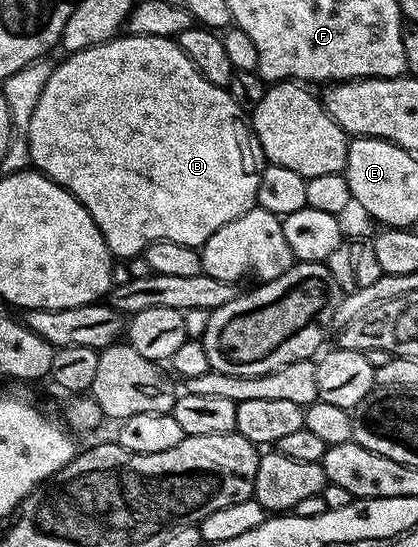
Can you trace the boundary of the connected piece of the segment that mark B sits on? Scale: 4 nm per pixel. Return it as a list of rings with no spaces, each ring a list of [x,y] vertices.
[[[126,33],[109,39],[107,43],[98,43],[95,47],[86,47],[83,51],[76,51],[65,57],[67,59],[62,64],[59,62],[55,66],[52,77],[48,77],[48,85],[44,85],[44,93],[40,93],[40,101],[36,101],[36,113],[32,113],[28,129],[30,162],[43,175],[60,184],[65,191],[73,193],[84,205],[84,209],[88,209],[111,256],[129,261],[141,256],[146,247],[156,241],[176,241],[180,245],[201,248],[208,241],[208,237],[216,233],[216,229],[224,229],[228,221],[236,221],[236,217],[255,207],[264,156],[253,133],[251,120],[247,112],[242,110],[242,106],[231,97],[227,88],[212,85],[212,81],[208,81],[198,72],[196,65],[192,65],[190,58],[178,48],[173,38]]]

